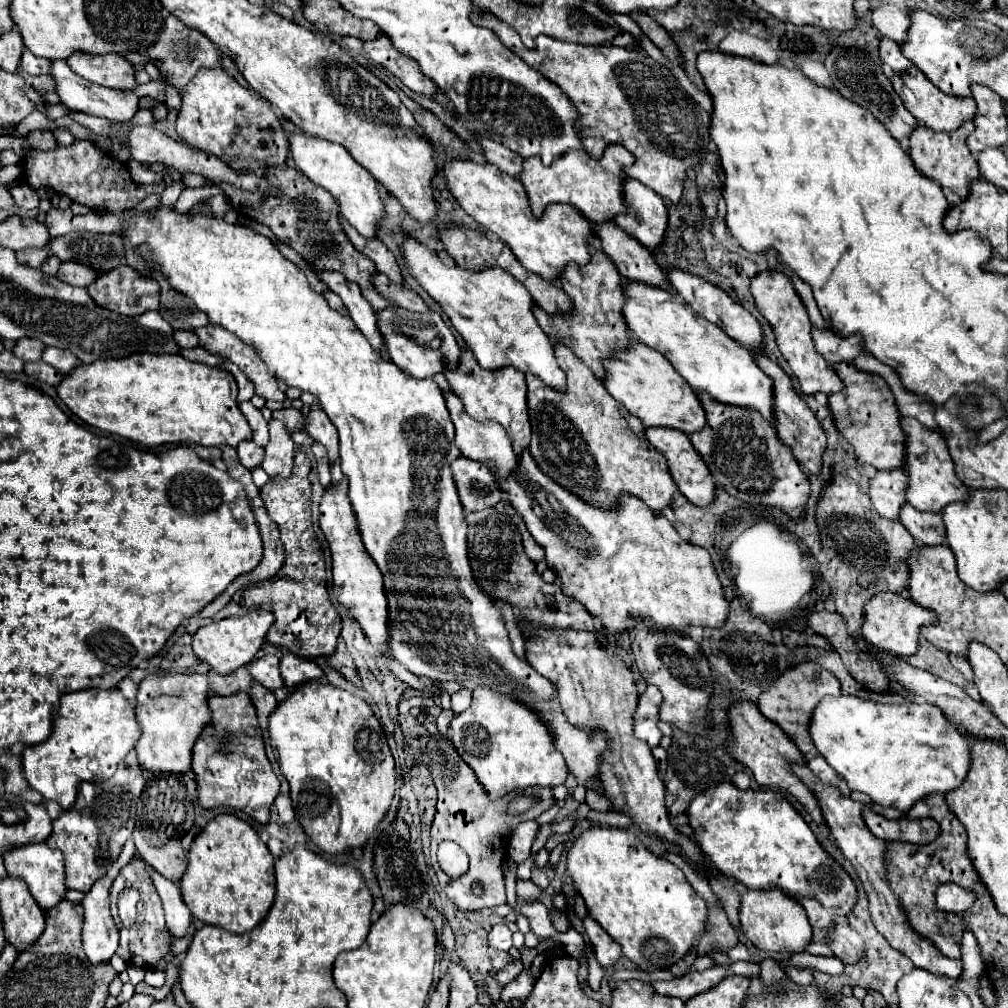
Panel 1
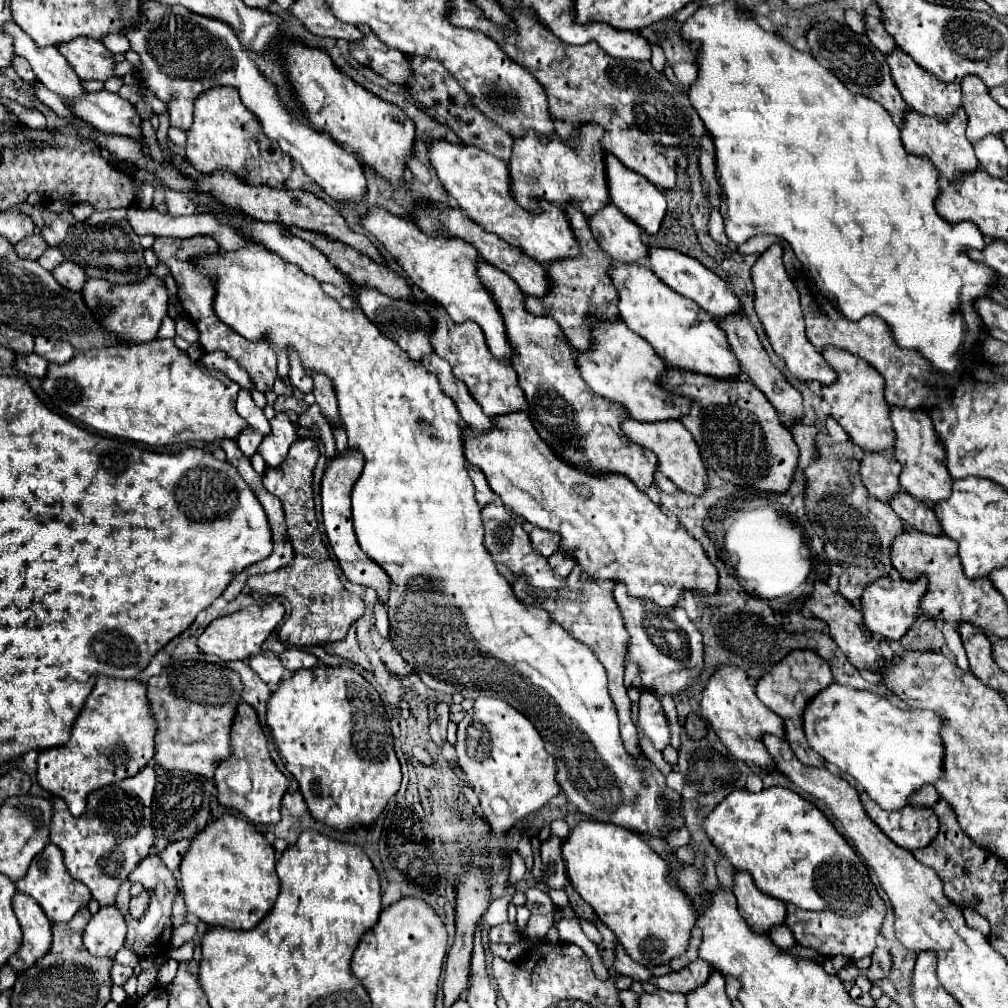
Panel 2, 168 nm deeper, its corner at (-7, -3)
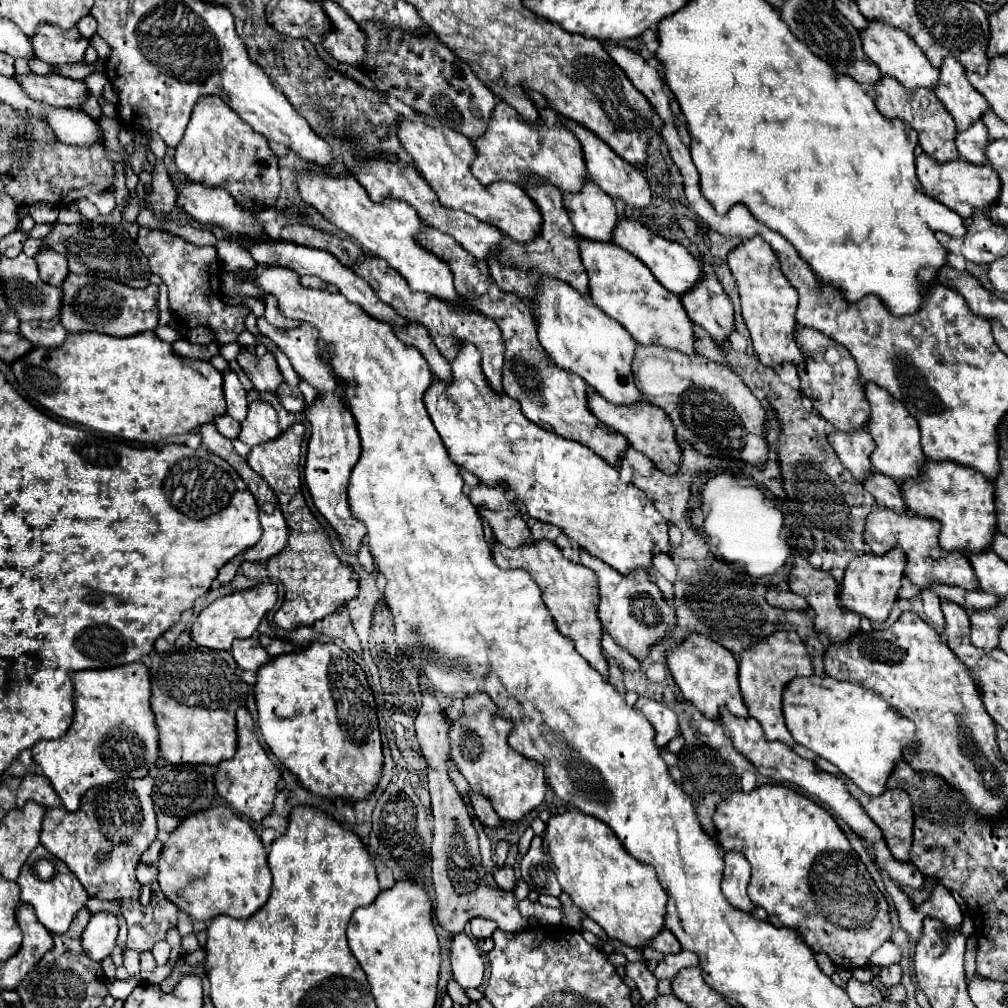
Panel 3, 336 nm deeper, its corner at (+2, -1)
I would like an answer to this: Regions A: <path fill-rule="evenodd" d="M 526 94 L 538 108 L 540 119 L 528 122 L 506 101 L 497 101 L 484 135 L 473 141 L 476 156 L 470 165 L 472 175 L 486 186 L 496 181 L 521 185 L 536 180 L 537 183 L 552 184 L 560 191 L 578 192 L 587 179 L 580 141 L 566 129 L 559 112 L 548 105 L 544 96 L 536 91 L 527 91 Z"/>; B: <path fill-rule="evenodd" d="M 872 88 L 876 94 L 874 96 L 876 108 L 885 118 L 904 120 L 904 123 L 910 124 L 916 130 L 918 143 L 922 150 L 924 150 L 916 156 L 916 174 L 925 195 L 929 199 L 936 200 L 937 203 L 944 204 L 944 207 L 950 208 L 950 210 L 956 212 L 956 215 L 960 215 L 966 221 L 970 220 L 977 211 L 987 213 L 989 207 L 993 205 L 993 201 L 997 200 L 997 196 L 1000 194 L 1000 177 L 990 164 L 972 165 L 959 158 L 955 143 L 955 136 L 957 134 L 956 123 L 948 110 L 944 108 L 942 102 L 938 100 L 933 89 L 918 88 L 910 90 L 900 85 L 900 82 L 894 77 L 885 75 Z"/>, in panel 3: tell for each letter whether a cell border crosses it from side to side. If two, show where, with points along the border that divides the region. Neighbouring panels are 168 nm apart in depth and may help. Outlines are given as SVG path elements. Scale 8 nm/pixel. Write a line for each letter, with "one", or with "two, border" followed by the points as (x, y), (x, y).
A: one
B: two, border (923, 152), (941, 162), (958, 158)

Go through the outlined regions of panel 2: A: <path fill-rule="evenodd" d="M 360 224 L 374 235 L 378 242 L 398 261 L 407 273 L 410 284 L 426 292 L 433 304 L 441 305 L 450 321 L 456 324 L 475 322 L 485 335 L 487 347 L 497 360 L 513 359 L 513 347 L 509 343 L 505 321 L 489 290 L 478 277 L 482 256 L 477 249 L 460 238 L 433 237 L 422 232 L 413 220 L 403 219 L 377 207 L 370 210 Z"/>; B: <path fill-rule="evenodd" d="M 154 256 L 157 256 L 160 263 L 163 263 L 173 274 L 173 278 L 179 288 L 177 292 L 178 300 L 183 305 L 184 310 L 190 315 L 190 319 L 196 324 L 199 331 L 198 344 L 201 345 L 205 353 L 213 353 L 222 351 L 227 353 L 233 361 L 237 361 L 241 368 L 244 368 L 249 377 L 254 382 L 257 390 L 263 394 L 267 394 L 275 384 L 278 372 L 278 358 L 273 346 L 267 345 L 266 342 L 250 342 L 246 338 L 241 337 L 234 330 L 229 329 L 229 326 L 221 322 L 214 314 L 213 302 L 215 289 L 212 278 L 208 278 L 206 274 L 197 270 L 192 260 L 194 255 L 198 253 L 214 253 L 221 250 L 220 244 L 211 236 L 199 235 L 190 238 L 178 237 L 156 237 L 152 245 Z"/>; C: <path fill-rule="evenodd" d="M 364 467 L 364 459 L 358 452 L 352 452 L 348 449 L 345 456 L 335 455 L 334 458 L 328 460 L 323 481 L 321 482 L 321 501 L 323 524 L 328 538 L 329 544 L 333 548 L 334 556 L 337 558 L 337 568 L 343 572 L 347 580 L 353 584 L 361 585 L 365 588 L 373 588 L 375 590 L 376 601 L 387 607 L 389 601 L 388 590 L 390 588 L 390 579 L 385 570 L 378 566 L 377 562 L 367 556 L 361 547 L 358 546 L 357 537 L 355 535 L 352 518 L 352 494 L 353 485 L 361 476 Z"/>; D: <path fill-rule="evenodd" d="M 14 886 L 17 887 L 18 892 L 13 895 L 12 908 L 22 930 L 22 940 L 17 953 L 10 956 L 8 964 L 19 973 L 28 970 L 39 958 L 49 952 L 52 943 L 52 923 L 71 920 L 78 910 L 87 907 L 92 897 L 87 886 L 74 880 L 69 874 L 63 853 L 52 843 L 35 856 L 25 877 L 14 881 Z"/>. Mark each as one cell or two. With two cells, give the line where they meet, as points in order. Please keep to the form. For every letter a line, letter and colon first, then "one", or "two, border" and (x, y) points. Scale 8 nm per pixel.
A: one
B: one
C: one
D: two, border (18, 891), (31, 896), (51, 923)

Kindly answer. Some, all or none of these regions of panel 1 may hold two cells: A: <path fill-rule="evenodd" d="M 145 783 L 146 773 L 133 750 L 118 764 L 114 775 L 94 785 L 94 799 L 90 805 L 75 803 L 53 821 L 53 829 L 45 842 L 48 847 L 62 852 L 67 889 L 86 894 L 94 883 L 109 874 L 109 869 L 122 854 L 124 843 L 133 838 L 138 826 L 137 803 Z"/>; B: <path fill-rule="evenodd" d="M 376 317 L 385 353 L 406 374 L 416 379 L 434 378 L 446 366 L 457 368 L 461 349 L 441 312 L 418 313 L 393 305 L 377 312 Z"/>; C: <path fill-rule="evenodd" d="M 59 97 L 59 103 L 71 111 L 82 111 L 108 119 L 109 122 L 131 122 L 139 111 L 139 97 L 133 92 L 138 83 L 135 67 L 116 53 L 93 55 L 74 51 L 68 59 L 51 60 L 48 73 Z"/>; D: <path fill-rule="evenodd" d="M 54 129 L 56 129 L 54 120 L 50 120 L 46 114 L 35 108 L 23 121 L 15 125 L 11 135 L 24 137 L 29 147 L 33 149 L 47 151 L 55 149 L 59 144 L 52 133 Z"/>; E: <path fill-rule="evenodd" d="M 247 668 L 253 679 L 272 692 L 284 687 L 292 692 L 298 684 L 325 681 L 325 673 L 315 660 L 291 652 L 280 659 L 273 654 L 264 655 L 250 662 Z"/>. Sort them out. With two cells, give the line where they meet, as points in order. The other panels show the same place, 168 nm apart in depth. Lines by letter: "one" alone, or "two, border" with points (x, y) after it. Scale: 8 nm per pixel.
A: one
B: one
C: two, border (64, 60), (76, 73), (91, 82), (114, 89), (132, 90)
D: two, border (51, 132), (47, 129), (35, 129), (30, 131), (25, 137)
E: two, border (279, 659), (278, 669), (285, 686)

